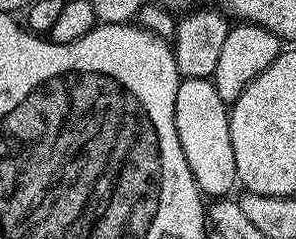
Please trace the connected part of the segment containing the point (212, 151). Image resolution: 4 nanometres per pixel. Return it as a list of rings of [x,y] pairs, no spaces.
[[[212,78],[181,79],[175,93],[175,129],[179,133],[179,145],[183,149],[183,157],[187,157],[187,165],[191,169],[197,188],[205,197],[225,197],[234,186],[238,186],[235,169],[235,149],[231,149],[231,129],[229,128],[230,108],[219,97],[219,89],[215,89]]]

